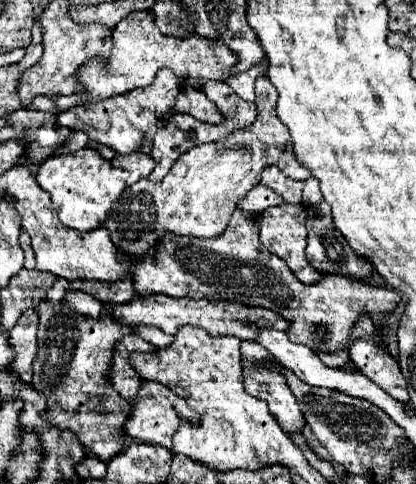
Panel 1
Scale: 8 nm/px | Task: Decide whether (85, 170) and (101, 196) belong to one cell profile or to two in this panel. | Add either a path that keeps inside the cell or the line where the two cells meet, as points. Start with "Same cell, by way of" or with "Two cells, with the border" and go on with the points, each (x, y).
Same cell, by way of (90, 184)

